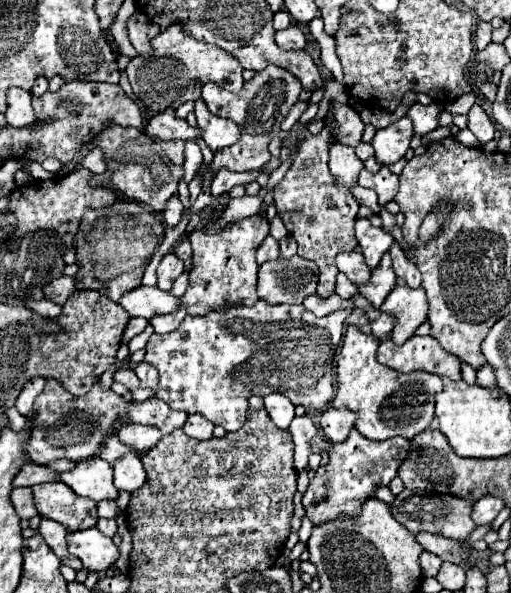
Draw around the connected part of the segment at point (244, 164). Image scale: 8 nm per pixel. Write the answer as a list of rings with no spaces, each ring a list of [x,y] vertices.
[[[267,65],[263,71],[255,73],[251,81],[245,81],[243,89],[239,93],[229,93],[223,87],[217,87],[215,83],[205,83],[203,87],[203,99],[213,115],[233,119],[237,127],[241,129],[241,139],[235,145],[229,145],[217,151],[213,157],[211,167],[217,171],[221,167],[229,167],[231,171],[251,171],[261,169],[271,159],[271,153],[267,149],[271,137],[275,137],[281,129],[279,125],[287,117],[291,105],[297,103],[301,93],[301,83],[297,77],[293,77],[289,71],[281,67]]]

